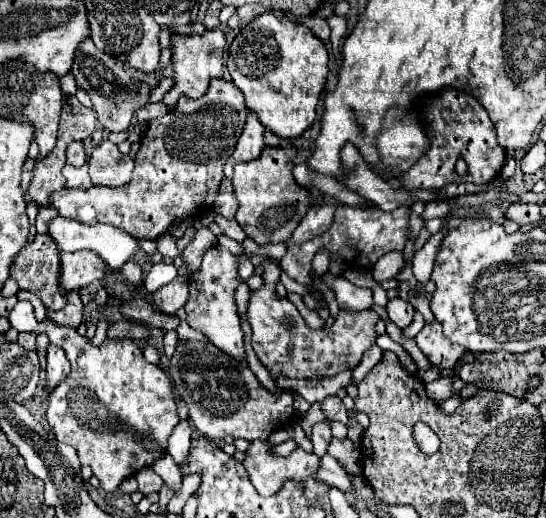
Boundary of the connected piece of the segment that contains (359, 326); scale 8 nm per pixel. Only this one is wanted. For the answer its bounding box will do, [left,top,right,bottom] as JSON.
[247,260,379,378]

